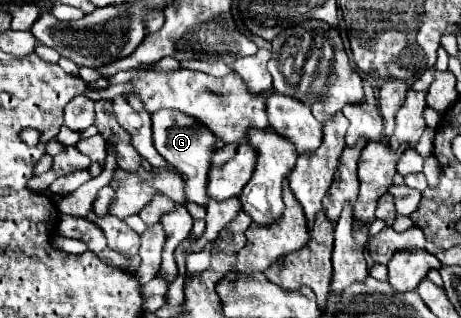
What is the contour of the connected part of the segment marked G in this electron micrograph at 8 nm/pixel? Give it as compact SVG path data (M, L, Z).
M176 109L170 111L158 111L152 115L152 133L154 133L154 147L156 151L170 163L174 165L182 177L186 179L186 197L188 201L194 201L198 205L206 205L208 195L206 195L206 181L208 181L208 171L210 171L210 161L214 157L216 143L214 133L206 129L200 121L194 121L194 117L186 117L186 113L178 113Z

